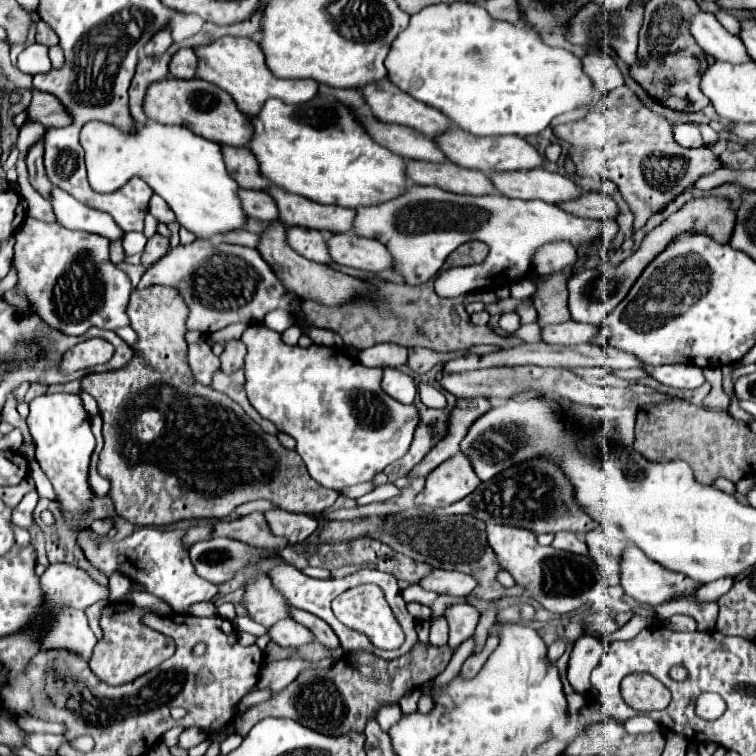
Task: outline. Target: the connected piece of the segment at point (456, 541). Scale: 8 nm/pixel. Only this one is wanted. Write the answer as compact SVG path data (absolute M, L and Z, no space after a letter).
M417 507L399 511L393 517L373 521L373 517L363 517L363 519L353 519L353 521L327 521L321 531L319 539L321 543L327 541L349 541L357 537L371 537L377 539L397 553L403 553L415 561L429 563L435 569L453 569L467 573L477 579L477 587L471 591L471 597L483 599L483 601L493 601L501 595L517 595L521 597L519 589L505 589L497 581L497 573L501 571L501 565L497 561L497 555L487 543L485 535L485 523L475 519L473 515L435 515L435 513L423 513Z

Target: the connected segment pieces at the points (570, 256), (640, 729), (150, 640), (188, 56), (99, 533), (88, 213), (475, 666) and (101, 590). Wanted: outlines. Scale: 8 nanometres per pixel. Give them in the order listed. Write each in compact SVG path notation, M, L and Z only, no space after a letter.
M555 241L541 245L533 257L533 271L539 275L551 275L561 271L565 265L573 265L577 261L577 251L567 241Z
M638 715L624 722L624 727L630 735L638 735L639 733L651 733L653 731L661 731L660 726L650 717Z
M111 603L103 609L101 629L103 637L97 641L89 667L91 671L105 681L107 685L123 685L131 683L137 677L145 675L149 669L155 669L163 661L167 661L175 653L175 641L163 633L157 633L141 623L141 617L147 609L129 605L129 603Z
M179 49L169 61L169 75L177 79L193 79L197 67L197 57L193 49Z
M96 519L92 522L90 529L97 537L105 537L113 523L115 523L115 519Z
M53 189L51 199L61 199L63 211L61 211L61 225L67 229L79 229L79 231L89 231L89 233L99 233L107 237L109 241L121 239L123 231L117 227L117 223L111 219L111 215L95 211L91 207L81 205L75 201L75 197L67 195L65 191Z
M491 635L491 637L489 637L489 643L483 647L483 651L481 651L479 655L471 655L471 657L463 663L463 667L461 667L461 675L463 675L463 677L467 677L467 679L475 677L475 675L483 669L485 661L489 659L489 655L495 651L497 641L499 641L499 639L497 639L497 635Z
M69 563L49 565L45 575L41 575L41 587L47 597L45 609L49 613L65 605L87 609L91 603L109 597L109 587L99 585L83 569Z

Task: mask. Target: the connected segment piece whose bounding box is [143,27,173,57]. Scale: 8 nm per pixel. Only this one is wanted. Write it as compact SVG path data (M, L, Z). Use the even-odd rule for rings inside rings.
M165 27L165 29L161 29L157 35L153 35L153 39L149 39L147 41L147 45L143 47L143 55L159 55L159 53L163 53L163 51L167 51L167 47L173 43L173 39L171 39L171 29L169 27Z

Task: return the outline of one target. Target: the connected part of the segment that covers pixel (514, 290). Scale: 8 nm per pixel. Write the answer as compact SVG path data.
M527 280L512 283L510 285L510 297L518 301L529 299L535 293L534 284L527 284Z

